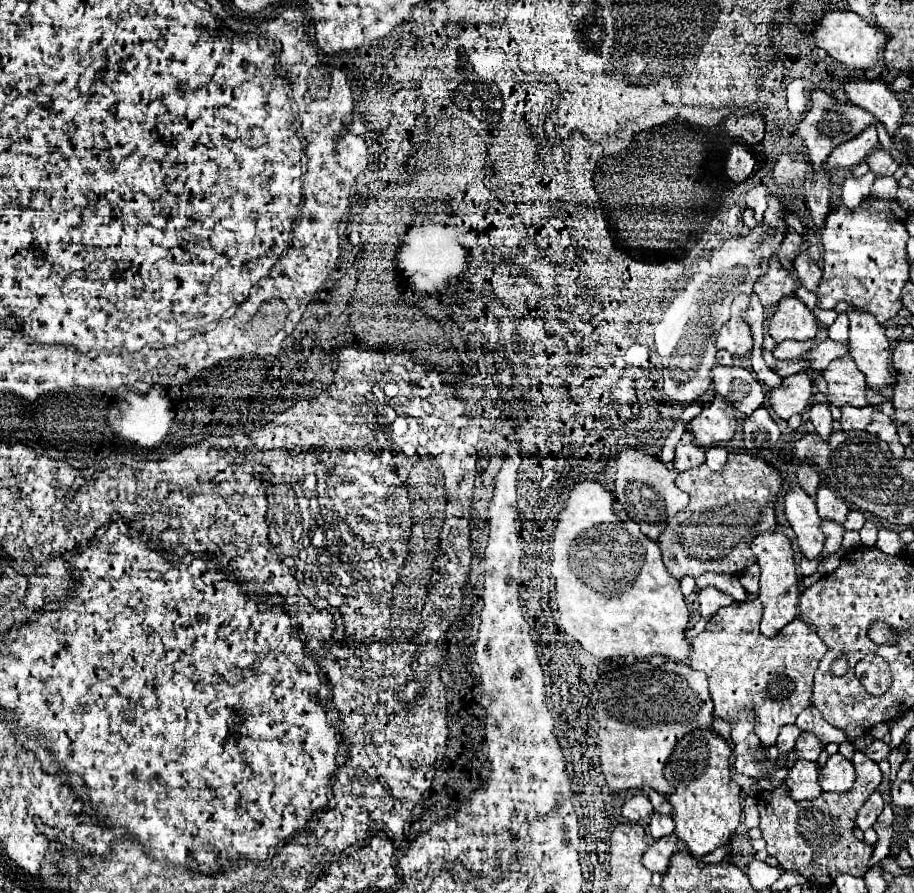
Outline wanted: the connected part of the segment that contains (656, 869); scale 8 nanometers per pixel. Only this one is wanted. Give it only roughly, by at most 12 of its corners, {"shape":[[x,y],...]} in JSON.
{"shape":[[675,835],[661,837],[643,853],[643,865],[663,875],[675,849]]}

